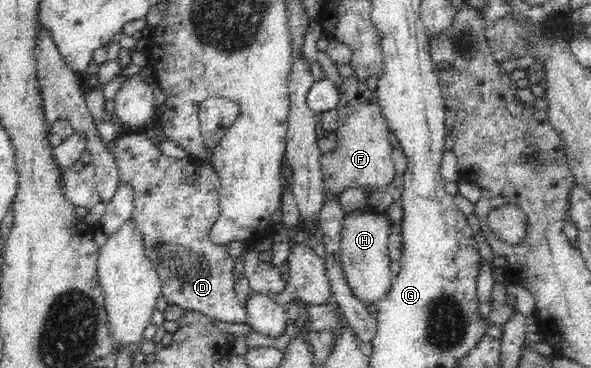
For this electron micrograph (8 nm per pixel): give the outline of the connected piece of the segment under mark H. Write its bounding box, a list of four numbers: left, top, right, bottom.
[341,211,393,305]

